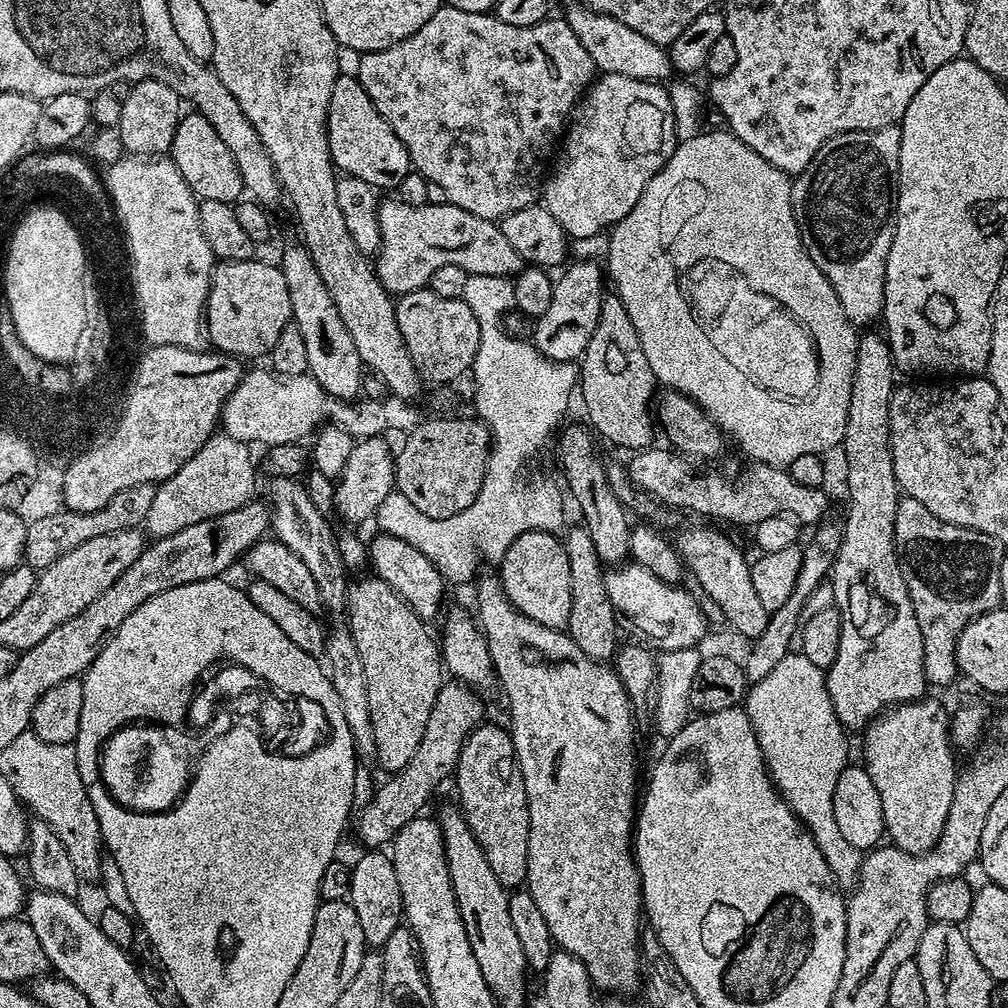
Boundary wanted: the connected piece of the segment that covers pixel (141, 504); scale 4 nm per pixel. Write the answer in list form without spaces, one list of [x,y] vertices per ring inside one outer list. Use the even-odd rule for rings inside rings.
[[[155,483],[127,487],[126,490],[115,494],[108,505],[92,513],[61,510],[50,514],[49,517],[29,523],[24,560],[31,568],[43,570],[50,567],[58,558],[62,558],[62,554],[74,550],[74,546],[90,542],[90,538],[98,538],[102,534],[114,534],[118,530],[139,529],[150,510],[150,505],[154,503],[156,490]]]

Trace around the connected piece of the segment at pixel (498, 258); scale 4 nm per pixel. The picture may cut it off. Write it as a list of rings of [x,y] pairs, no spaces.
[[[384,198],[380,200],[378,226],[380,250],[374,256],[376,277],[380,279],[389,294],[395,294],[397,297],[425,287],[434,270],[439,270],[442,266],[462,266],[462,270],[466,270],[469,276],[498,275],[512,278],[526,264],[518,254],[518,250],[514,250],[514,246],[506,242],[506,234],[502,234],[497,221],[478,218],[478,214],[470,214],[470,210],[462,210],[453,204],[427,203],[422,206],[410,206],[399,198],[392,200]]]

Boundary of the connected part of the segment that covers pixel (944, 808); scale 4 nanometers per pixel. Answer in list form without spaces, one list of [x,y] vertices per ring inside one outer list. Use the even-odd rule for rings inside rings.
[[[929,698],[901,704],[879,716],[868,725],[864,736],[862,767],[868,771],[882,802],[882,818],[887,839],[906,854],[920,856],[928,852],[942,838],[950,802],[954,802],[954,786],[958,775],[956,756],[950,731],[950,712]]]

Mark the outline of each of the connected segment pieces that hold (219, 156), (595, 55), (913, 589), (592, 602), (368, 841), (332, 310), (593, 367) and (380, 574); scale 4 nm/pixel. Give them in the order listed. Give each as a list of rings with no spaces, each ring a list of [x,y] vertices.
[[[192,110],[181,115],[178,126],[174,130],[174,142],[170,149],[170,159],[178,166],[178,174],[186,178],[186,186],[196,196],[197,201],[226,202],[235,205],[245,195],[242,174],[238,170],[238,162],[234,162],[234,154],[226,147],[226,142],[218,138],[218,130],[206,122],[199,112]]]
[[[587,3],[572,4],[566,13],[570,30],[574,30],[574,38],[582,42],[586,54],[596,63],[601,73],[626,74],[626,78],[638,78],[653,82],[667,81],[668,75],[673,75],[674,69],[667,51],[661,45],[650,42],[650,38],[642,38],[638,30],[630,30],[622,22],[612,16],[596,12]]]
[[[904,496],[898,502],[898,514],[894,518],[894,538],[902,578],[906,578],[906,590],[910,590],[914,614],[918,618],[918,630],[922,630],[924,678],[929,685],[937,684],[944,688],[958,676],[956,643],[962,630],[966,630],[966,626],[974,622],[974,618],[1001,607],[998,570],[1006,552],[999,542],[990,538],[990,534],[942,522],[942,518],[930,514],[930,510],[926,510],[926,506],[922,506],[922,502],[918,502],[918,498],[913,496]]]
[[[583,526],[571,528],[563,537],[566,558],[570,558],[570,618],[566,631],[582,654],[591,660],[608,662],[618,651],[618,617],[610,602],[610,594],[606,594],[606,566],[598,558],[598,550],[594,550],[594,538],[590,538],[588,529]]]
[[[445,682],[440,685],[438,698],[434,698],[434,710],[430,710],[430,719],[426,722],[426,734],[422,734],[422,742],[418,750],[414,750],[414,758],[410,758],[408,765],[401,772],[393,772],[387,777],[388,781],[368,800],[368,805],[360,812],[360,821],[356,824],[356,832],[368,850],[380,850],[391,845],[392,840],[406,826],[406,822],[425,811],[424,803],[436,792],[436,787],[444,779],[451,777],[456,770],[456,763],[460,757],[462,746],[468,740],[469,734],[480,727],[484,716],[484,704],[480,701],[481,693],[477,689],[459,682]]]
[[[295,243],[285,246],[278,259],[278,267],[286,278],[286,290],[290,290],[292,320],[298,330],[302,330],[302,339],[306,342],[308,372],[331,396],[355,401],[362,392],[362,365],[354,338],[350,338],[350,330],[346,330],[346,322],[342,322],[342,314],[338,314],[334,298],[330,298],[330,290],[326,290],[326,282],[322,282],[322,274],[318,274],[314,258],[310,258],[303,243]]]
[[[606,294],[602,298],[598,326],[594,326],[594,334],[590,334],[590,342],[578,361],[578,371],[578,396],[584,399],[584,412],[589,420],[587,423],[594,429],[595,435],[600,438],[605,436],[610,443],[620,448],[643,450],[653,447],[655,440],[652,439],[656,432],[658,436],[658,424],[654,419],[654,397],[657,395],[658,381],[654,370],[650,370],[650,362],[646,362],[646,354],[642,354],[638,330],[634,330],[634,322],[630,322],[630,314],[626,314],[626,306],[620,296]]]
[[[376,534],[368,544],[368,558],[374,575],[386,582],[386,586],[390,586],[390,590],[394,590],[394,594],[398,594],[402,602],[406,602],[406,606],[410,606],[410,610],[418,614],[420,620],[432,622],[436,615],[436,619],[441,615],[445,607],[446,581],[434,562],[430,562],[426,554],[422,554],[422,550],[414,550],[414,546],[410,546],[410,542],[402,542],[402,538]]]

